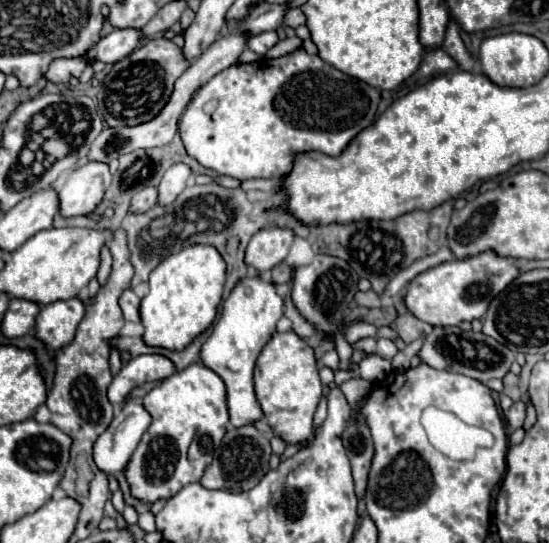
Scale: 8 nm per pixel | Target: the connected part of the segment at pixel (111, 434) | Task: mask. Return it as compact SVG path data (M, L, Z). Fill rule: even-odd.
M127 400L107 432L103 432L95 442L93 456L97 466L111 476L121 472L149 424L151 414L145 410L145 406L139 400Z

